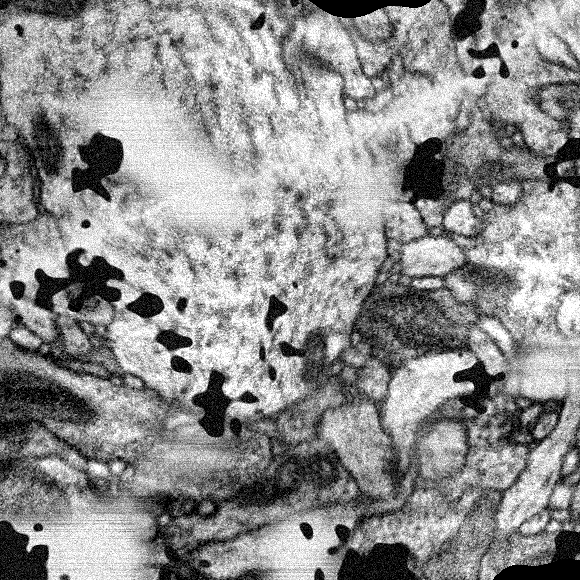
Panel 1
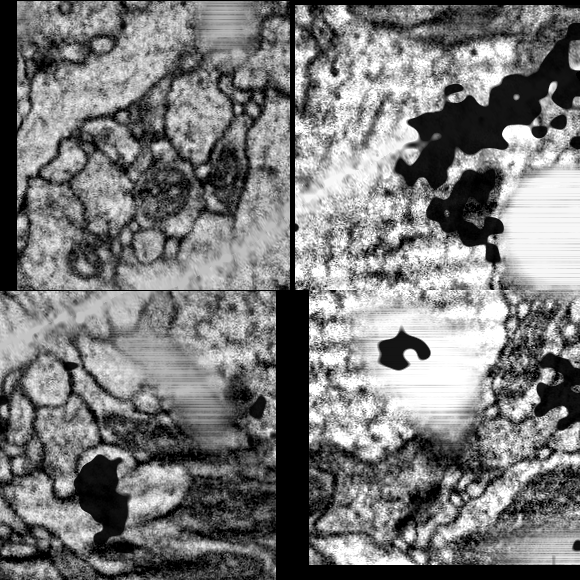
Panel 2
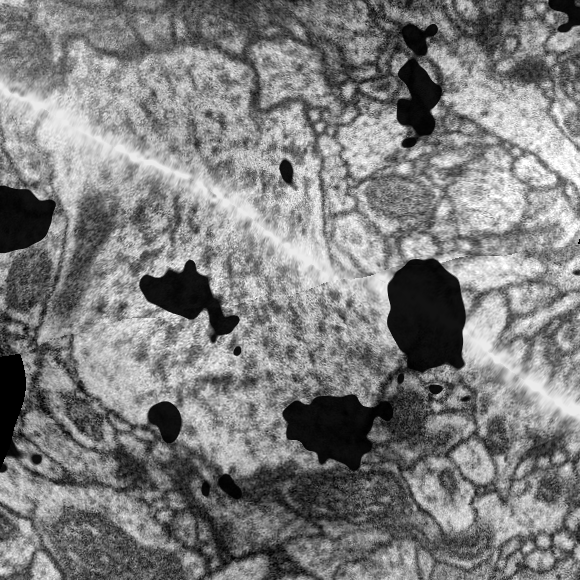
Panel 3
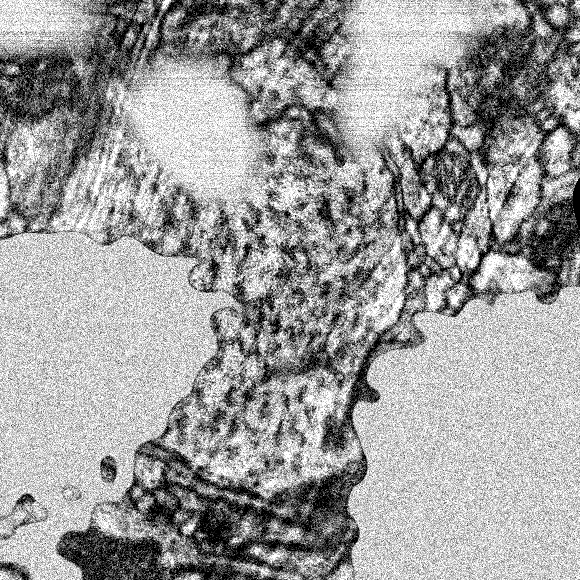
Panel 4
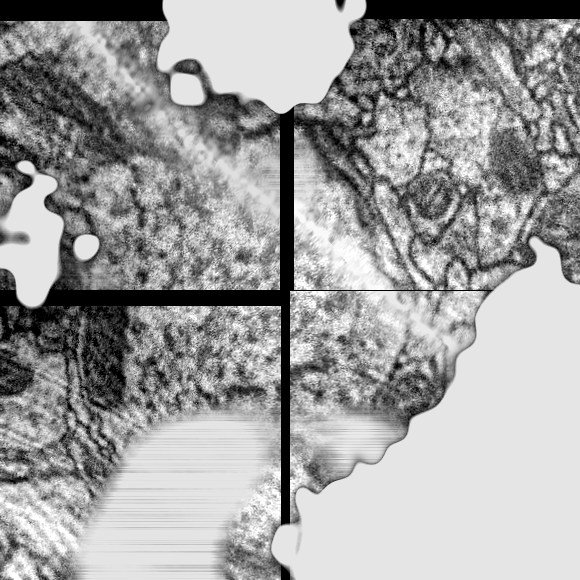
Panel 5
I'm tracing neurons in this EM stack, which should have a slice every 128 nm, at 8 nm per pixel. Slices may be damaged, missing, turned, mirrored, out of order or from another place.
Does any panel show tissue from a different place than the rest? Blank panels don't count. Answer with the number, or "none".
none

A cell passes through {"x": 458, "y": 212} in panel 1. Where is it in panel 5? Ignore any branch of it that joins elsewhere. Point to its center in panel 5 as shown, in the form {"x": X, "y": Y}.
{"x": 457, "y": 280}

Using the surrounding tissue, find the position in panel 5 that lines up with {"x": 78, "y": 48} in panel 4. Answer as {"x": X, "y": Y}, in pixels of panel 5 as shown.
{"x": 85, "y": 69}

